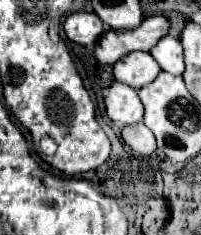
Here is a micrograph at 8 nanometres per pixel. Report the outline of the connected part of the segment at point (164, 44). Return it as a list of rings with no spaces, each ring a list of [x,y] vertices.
[[[171,36],[161,38],[153,46],[151,56],[159,62],[159,66],[165,72],[169,72],[173,76],[181,76],[183,70],[185,70],[185,64],[183,64],[183,48],[181,48],[179,38],[171,38]]]

